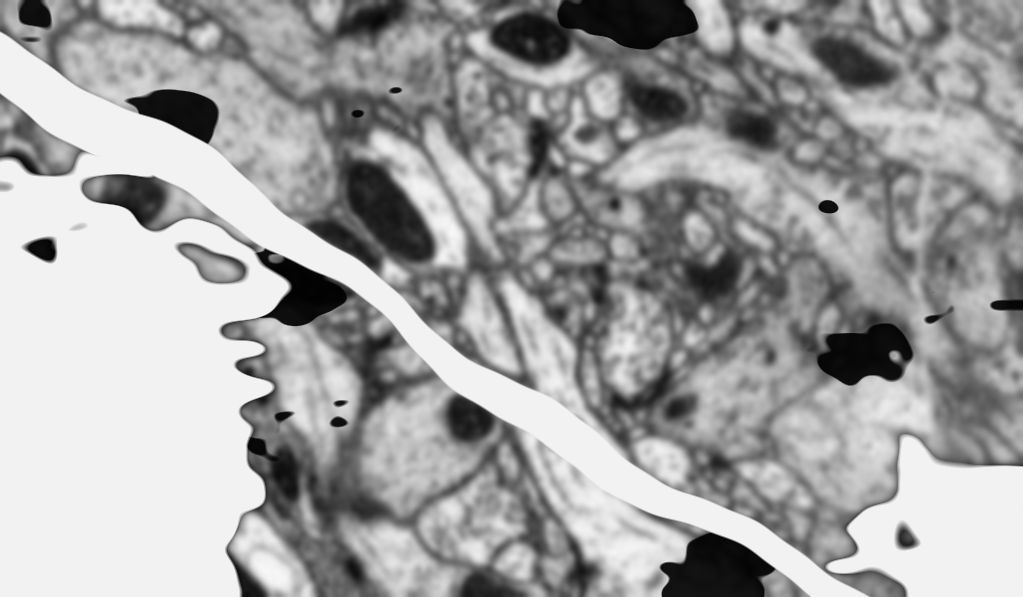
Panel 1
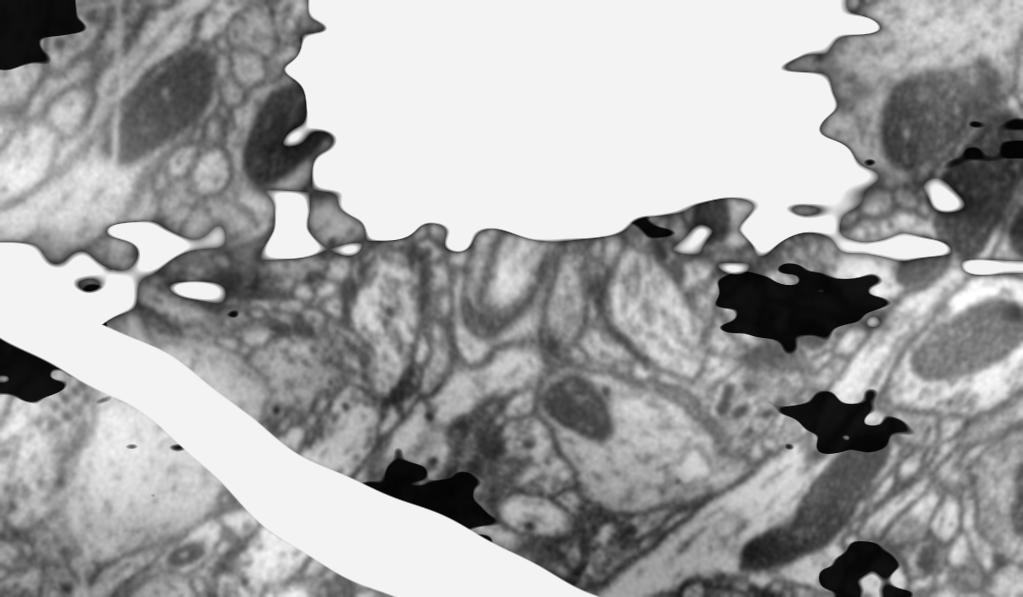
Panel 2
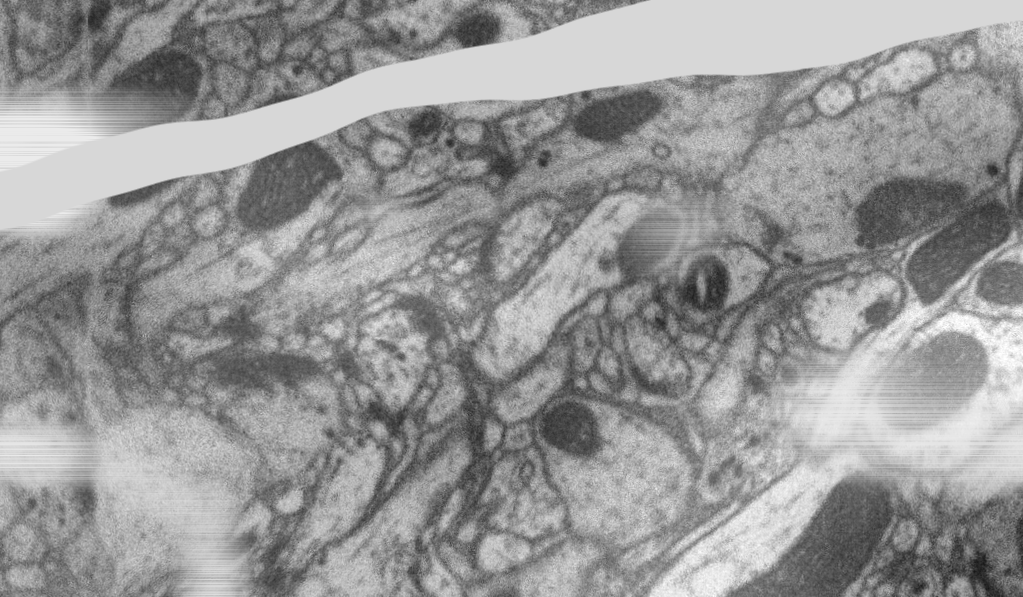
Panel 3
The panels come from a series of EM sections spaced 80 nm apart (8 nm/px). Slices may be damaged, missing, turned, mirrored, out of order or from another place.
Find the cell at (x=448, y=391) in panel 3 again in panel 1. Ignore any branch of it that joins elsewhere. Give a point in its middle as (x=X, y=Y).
(x=589, y=385)

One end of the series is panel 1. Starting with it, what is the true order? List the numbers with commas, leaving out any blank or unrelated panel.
1, 3, 2

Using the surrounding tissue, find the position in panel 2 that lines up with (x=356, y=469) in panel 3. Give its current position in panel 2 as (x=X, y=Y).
(x=356, y=426)

